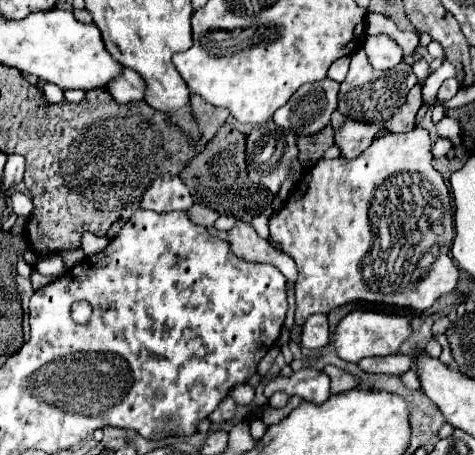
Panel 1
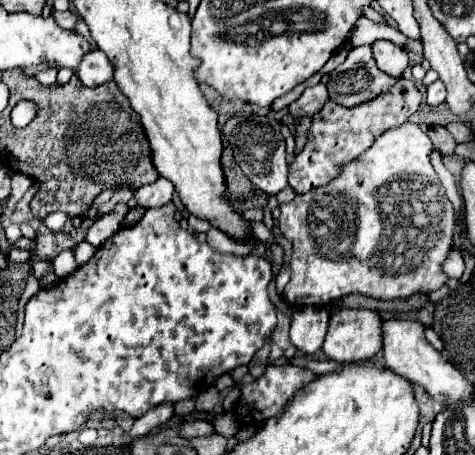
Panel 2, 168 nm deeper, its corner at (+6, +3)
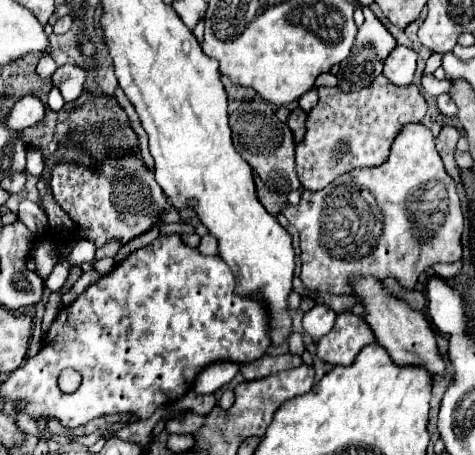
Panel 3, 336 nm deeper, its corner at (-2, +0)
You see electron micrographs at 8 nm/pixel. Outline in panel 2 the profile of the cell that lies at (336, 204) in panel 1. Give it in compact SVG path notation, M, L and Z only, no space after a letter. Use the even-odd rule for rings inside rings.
M404 123L398 129L390 129L388 133L380 135L374 145L370 149L366 149L356 161L350 161L348 165L342 165L340 173L326 185L316 187L308 193L296 195L290 203L284 203L280 207L282 215L278 221L280 233L292 243L292 259L290 259L290 283L284 289L284 299L290 305L296 307L322 307L328 305L344 295L350 293L360 293L366 297L374 297L374 299L408 299L416 293L428 293L428 291L438 291L442 285L446 285L448 275L442 269L442 263L448 259L450 251L452 251L452 235L454 235L454 207L446 197L446 191L428 159L432 151L432 141L428 139L428 135L424 133L424 129L416 123Z

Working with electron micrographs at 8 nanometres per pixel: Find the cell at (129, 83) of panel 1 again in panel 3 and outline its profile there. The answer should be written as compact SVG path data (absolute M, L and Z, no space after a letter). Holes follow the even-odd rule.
M72 64L58 66L56 72L52 74L52 82L60 90L64 102L74 102L80 96L84 80L86 80L86 70Z

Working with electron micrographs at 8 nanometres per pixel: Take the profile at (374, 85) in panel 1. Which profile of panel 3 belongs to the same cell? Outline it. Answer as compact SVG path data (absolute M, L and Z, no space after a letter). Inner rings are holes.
M364 6L364 24L358 28L348 60L340 64L338 86L344 92L368 86L380 72L388 54L396 48L394 36L382 26L374 12Z

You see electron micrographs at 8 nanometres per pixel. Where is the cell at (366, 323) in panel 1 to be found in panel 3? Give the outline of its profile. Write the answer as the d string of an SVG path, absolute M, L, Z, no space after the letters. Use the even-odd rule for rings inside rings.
M342 312L328 336L316 342L316 356L332 366L350 366L362 346L372 344L374 336L368 332L368 324L362 316Z

